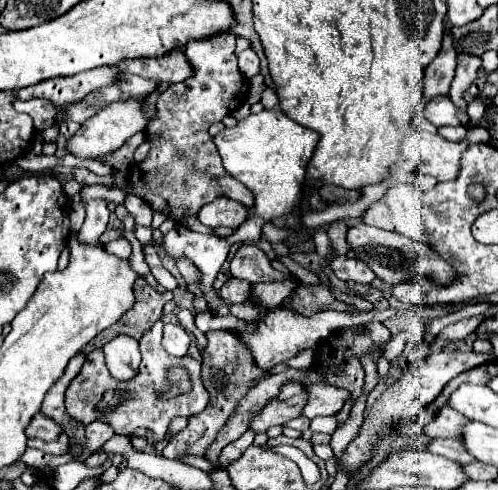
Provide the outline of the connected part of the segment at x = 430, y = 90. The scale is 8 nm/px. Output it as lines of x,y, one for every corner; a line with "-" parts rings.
446,24
442,50
434,58
434,62
428,66
428,72
424,78
424,104
422,104
422,108
430,102
430,98
450,92
450,84
452,84
454,70
456,70
456,50
454,50
450,28
452,26

